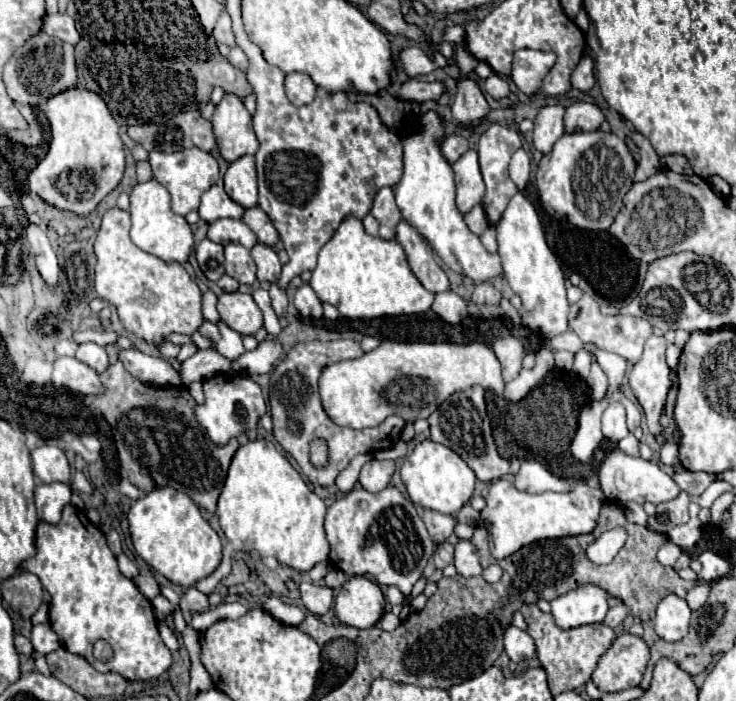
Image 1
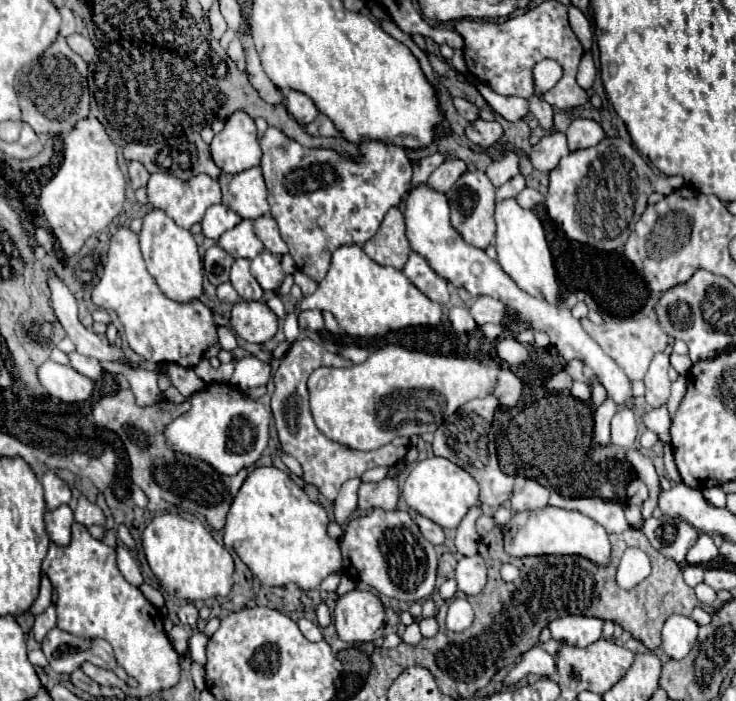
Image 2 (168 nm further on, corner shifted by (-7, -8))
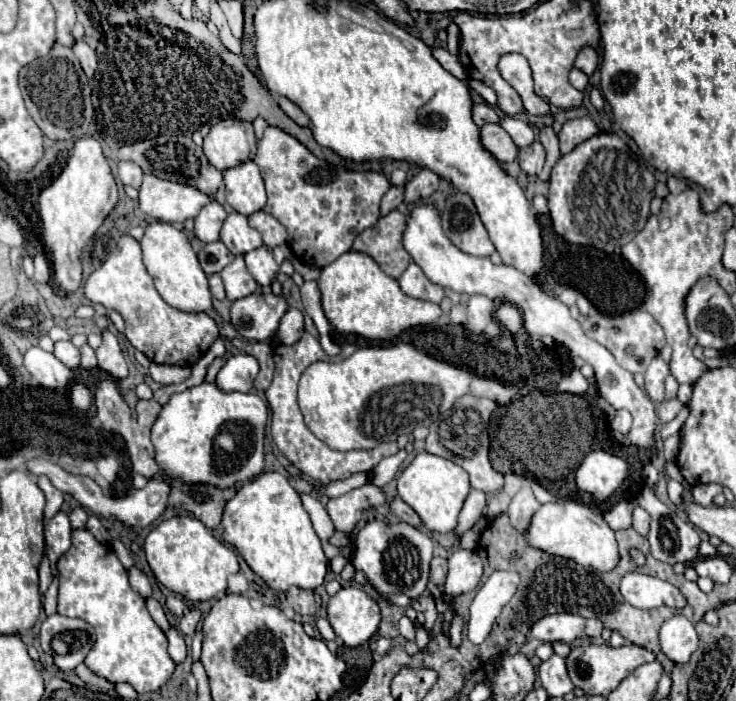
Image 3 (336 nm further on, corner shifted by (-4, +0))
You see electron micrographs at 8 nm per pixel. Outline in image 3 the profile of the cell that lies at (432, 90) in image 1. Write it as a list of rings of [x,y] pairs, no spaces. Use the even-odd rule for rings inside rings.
[[[474,104],[474,108],[472,108],[472,120],[478,126],[488,124],[488,122],[498,122],[498,118],[500,118],[498,112],[488,104]]]

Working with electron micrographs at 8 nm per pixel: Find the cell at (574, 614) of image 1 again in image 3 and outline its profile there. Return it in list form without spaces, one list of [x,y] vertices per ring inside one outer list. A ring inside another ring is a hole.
[[[569,612],[550,614],[540,618],[532,626],[530,638],[536,638],[542,642],[562,640],[566,644],[572,644],[576,638],[584,636],[584,626],[586,626],[586,618],[582,616]]]

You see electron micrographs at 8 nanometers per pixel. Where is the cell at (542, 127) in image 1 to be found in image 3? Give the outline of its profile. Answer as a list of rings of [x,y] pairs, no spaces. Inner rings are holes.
[[[536,140],[530,146],[522,148],[520,150],[520,158],[518,158],[520,168],[526,174],[530,174],[530,176],[540,174],[542,166],[544,166],[544,160],[546,160],[546,148],[542,148],[542,142],[540,140]]]

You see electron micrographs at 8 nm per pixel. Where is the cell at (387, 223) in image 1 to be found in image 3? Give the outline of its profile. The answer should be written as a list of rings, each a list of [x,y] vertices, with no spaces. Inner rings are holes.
[[[392,210],[382,216],[376,226],[360,232],[352,248],[372,256],[388,276],[398,278],[412,260],[402,246],[404,226],[406,216],[400,210]]]

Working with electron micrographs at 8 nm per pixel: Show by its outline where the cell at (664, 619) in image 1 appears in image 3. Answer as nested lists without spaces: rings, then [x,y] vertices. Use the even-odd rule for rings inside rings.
[[[682,614],[664,620],[660,628],[660,646],[672,662],[688,662],[690,654],[698,648],[698,634],[694,624]]]

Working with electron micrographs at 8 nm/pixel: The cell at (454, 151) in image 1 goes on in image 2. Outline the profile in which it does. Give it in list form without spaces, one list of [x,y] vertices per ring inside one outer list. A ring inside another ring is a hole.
[[[455,160],[455,162],[443,162],[427,180],[427,186],[433,188],[435,192],[447,194],[449,188],[457,182],[457,178],[465,172],[465,162]]]

